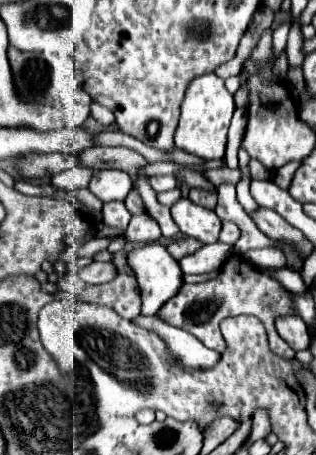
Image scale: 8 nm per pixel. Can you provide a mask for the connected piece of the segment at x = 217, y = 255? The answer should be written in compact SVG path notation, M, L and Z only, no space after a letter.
M221 242L207 244L201 250L197 250L197 254L181 258L179 266L183 274L207 274L219 268L227 260L229 252L233 252L233 246L225 246Z

